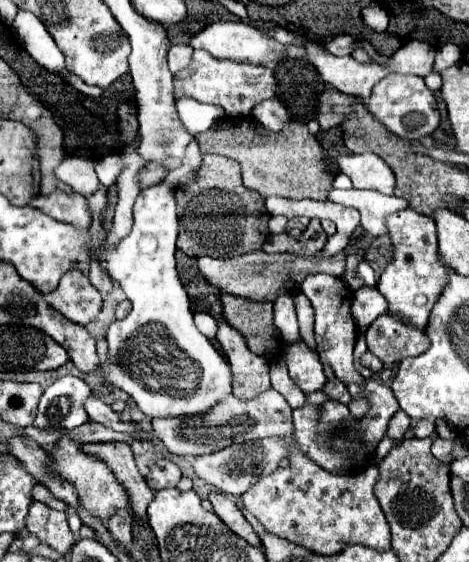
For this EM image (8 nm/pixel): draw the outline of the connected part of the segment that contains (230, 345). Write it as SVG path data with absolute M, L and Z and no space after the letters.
M220 319L216 339L222 345L222 351L234 373L234 395L238 399L254 399L258 393L270 389L268 375L268 357L256 355L248 349L242 333L230 329L230 325Z

